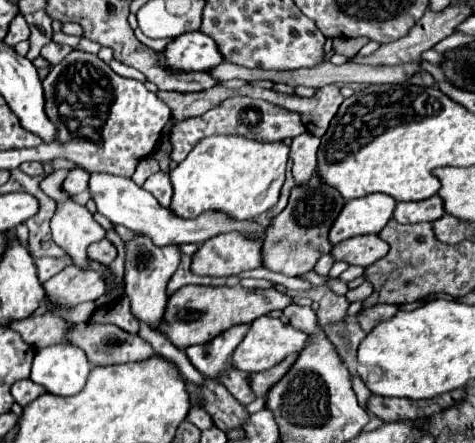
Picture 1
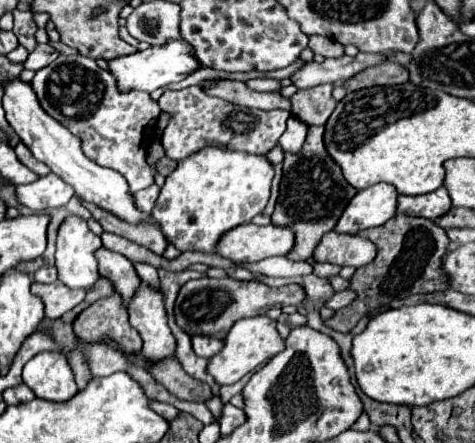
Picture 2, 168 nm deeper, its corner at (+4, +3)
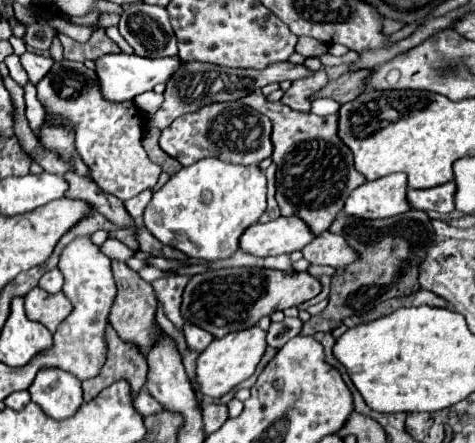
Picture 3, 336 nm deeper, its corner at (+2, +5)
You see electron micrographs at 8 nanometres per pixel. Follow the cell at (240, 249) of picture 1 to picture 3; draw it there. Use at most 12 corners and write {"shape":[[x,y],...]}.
{"shape":[[301,218],[249,226],[239,248],[253,256],[303,250],[313,234]]}

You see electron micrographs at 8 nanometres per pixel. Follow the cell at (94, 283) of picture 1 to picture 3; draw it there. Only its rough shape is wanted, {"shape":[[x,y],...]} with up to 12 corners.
{"shape":[[37,286],[25,296],[25,312],[55,332],[73,312],[63,292]]}

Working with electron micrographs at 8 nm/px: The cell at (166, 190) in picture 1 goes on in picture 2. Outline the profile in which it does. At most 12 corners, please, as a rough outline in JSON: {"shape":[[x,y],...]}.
{"shape":[[153,184],[133,194],[135,208],[149,214],[159,186]]}

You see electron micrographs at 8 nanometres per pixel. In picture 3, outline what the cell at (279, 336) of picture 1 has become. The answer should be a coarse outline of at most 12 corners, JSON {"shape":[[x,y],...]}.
{"shape":[[259,326],[213,340],[197,358],[199,392],[221,398],[267,350]]}

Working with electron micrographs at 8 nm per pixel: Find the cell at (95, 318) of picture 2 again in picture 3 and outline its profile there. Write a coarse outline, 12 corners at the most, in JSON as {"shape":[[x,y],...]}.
{"shape":[[105,330],[109,350],[101,374],[83,382],[85,402],[117,378],[133,396],[145,384],[147,356]]}

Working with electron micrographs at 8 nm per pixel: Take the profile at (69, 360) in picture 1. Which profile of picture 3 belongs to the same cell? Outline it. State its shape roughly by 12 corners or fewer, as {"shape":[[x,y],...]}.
{"shape":[[39,370],[31,400],[51,418],[69,418],[83,402],[67,370]]}

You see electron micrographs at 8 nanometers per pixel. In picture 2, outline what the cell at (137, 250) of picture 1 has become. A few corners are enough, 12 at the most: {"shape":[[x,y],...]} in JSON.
{"shape":[[141,284],[129,320],[149,364],[175,358],[161,292]]}

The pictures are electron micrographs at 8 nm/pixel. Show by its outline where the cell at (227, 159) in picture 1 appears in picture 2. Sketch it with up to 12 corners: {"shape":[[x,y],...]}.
{"shape":[[209,146],[151,210],[177,250],[215,252],[261,214],[273,166]]}

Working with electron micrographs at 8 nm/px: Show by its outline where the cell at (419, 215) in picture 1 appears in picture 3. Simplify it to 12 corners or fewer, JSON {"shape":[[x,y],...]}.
{"shape":[[455,182],[409,190],[411,208],[439,214],[455,210]]}

